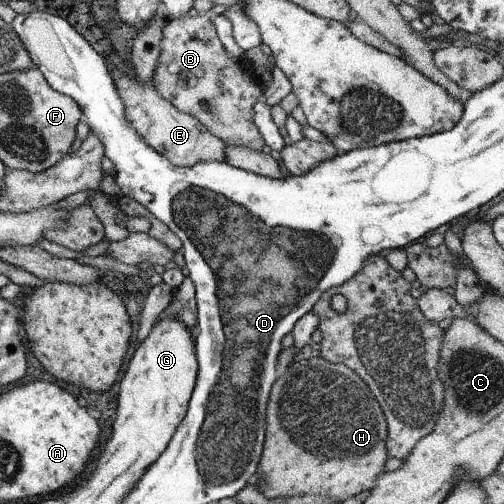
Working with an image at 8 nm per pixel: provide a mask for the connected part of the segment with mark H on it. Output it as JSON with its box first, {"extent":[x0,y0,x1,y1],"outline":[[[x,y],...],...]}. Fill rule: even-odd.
{"extent":[260,356,388,501],"outline":[[[322,356],[297,359],[288,370],[278,376],[272,386],[266,409],[266,438],[260,472],[260,492],[266,498],[290,498],[312,494],[344,501],[362,490],[371,490],[374,482],[384,474],[388,460],[386,450],[388,426],[382,408],[368,385],[345,364],[324,360]]]}

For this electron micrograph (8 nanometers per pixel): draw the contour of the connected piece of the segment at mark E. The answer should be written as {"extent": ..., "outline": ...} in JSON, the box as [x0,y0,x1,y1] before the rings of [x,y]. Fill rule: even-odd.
{"extent":[114,72,226,167],"outline":[[[114,72],[114,74],[118,76],[118,84],[116,86],[118,86],[120,100],[124,103],[128,122],[144,138],[144,142],[147,142],[148,146],[151,146],[158,154],[164,155],[172,164],[182,167],[191,167],[202,161],[226,161],[226,143],[214,136],[197,118],[185,112],[180,112],[154,88],[154,84],[150,80],[148,82],[140,82],[137,77],[122,76],[120,72]]]}

